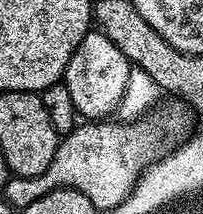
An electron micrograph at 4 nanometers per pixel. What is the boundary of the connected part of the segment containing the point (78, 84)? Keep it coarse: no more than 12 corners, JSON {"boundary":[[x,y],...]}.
{"boundary":[[91,29],[68,60],[65,86],[79,115],[109,119],[131,69]]}

